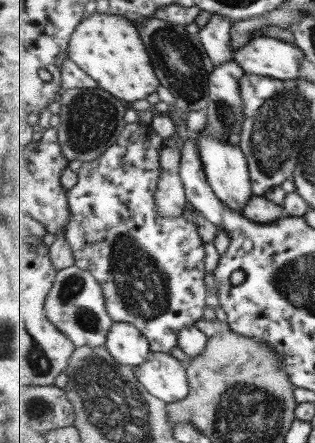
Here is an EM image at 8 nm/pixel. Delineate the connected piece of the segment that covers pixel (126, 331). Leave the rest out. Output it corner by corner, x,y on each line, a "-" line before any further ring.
114,322
106,346
119,363
134,368
148,362
153,352
148,337
129,322

